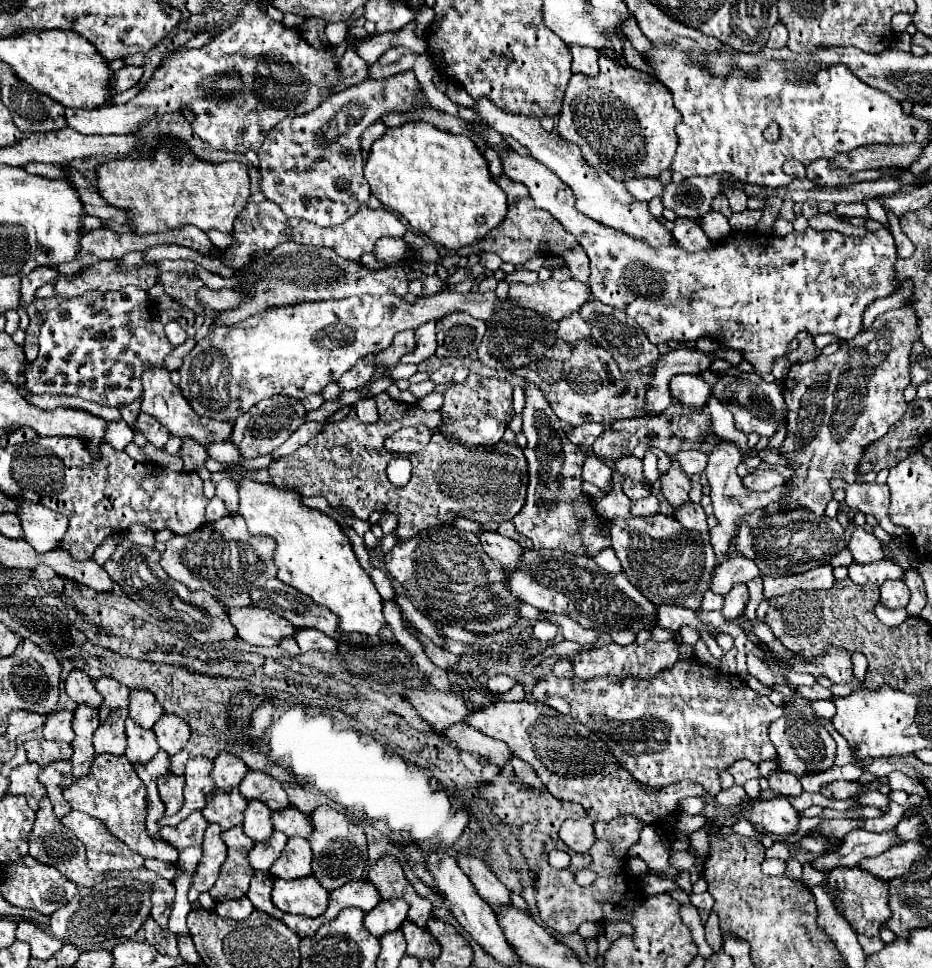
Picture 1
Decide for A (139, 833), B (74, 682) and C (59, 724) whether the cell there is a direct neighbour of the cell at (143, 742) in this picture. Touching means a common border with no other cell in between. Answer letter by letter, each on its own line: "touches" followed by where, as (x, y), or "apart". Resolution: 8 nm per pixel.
A: touches (128, 760)
B: apart
C: apart

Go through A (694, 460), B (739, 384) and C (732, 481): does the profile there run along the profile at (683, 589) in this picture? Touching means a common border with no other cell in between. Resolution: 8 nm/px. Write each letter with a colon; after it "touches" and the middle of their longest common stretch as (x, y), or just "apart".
A: apart
B: apart
C: touches (712, 548)

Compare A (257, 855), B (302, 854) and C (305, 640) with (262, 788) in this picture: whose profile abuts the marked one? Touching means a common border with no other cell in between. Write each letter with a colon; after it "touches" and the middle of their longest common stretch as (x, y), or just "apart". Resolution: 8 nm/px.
A: apart
B: apart
C: apart

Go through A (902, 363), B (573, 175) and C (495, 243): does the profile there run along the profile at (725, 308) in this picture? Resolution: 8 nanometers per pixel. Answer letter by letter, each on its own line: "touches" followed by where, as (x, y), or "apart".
A: touches (852, 338)
B: touches (590, 216)
C: touches (552, 216)

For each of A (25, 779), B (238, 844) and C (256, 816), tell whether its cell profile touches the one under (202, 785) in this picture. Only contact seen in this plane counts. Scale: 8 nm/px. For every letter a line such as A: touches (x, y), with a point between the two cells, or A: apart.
A: apart
B: apart
C: apart

